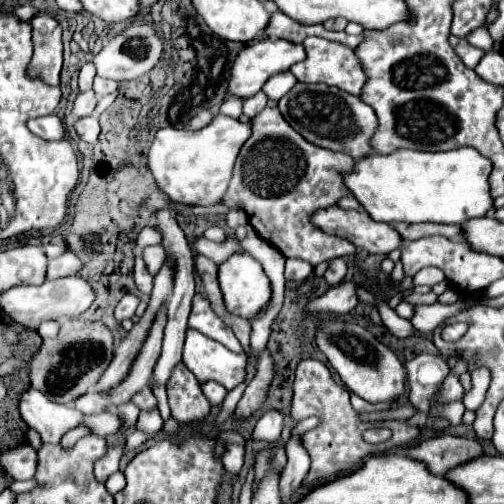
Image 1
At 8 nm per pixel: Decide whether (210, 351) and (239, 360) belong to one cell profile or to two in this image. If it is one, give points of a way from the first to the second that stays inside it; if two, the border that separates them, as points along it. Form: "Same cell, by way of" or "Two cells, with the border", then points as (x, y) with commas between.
Same cell, by way of (224, 360)

